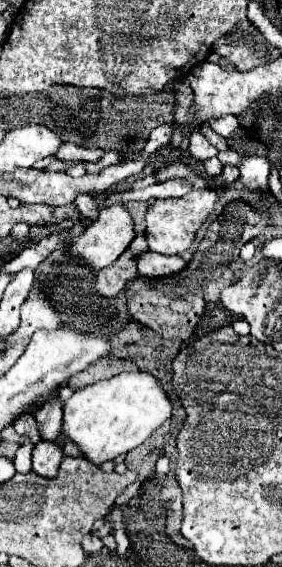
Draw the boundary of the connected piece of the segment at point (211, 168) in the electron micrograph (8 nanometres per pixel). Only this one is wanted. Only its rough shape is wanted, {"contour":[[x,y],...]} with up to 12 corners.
{"contour":[[217,157],[203,163],[205,177],[219,176],[224,167]]}

